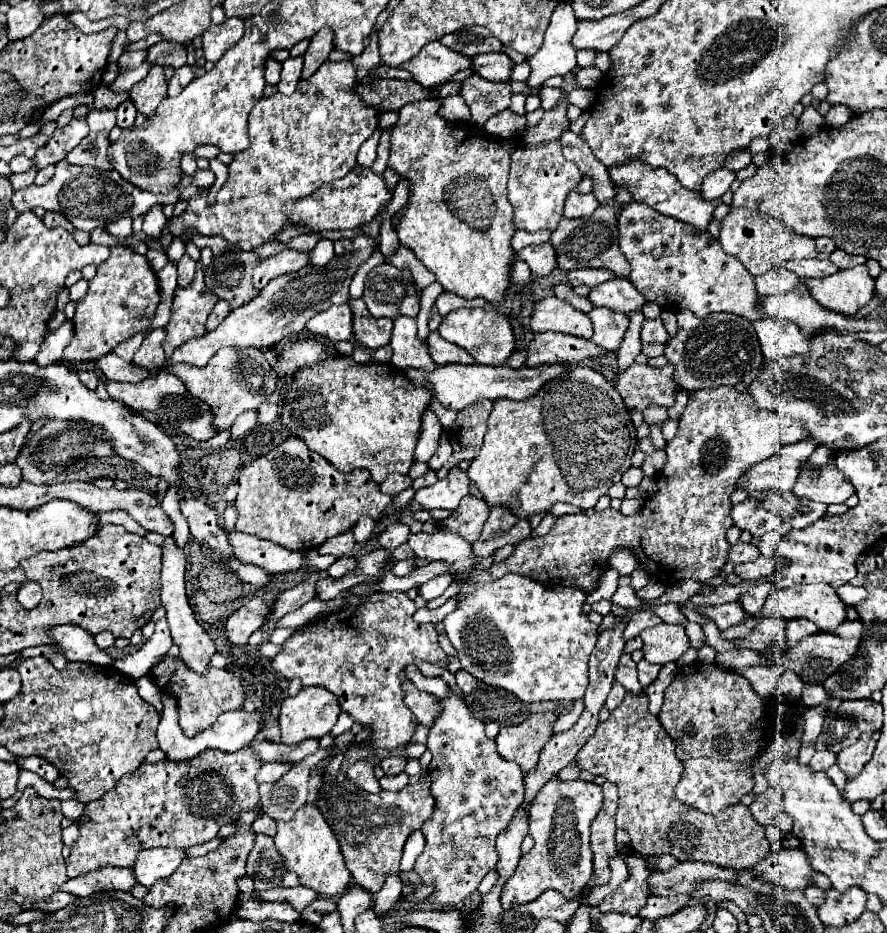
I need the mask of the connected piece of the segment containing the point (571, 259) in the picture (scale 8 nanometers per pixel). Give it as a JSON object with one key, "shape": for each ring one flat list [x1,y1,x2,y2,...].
{"shape":[[618,187,616,197,608,203,600,203,598,209,594,211,594,215,590,215,586,219,562,217,556,231,550,237,550,243,556,247,556,253,558,253,558,267,562,271,570,271,570,269,578,269,578,267,602,267,602,269,612,271,616,277,628,277,630,263,626,261,626,257,622,255,622,251,618,247,616,217,618,217,620,207,624,207,630,201,632,201,632,195,624,187]]}

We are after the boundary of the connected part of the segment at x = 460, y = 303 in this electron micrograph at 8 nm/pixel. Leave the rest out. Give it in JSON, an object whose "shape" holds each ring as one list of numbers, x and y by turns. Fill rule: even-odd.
{"shape":[[444,291,436,301,436,309,442,317,448,315,450,311,460,309,460,307,486,307,486,305,488,305,486,299,462,299,462,297,448,293,448,291]]}

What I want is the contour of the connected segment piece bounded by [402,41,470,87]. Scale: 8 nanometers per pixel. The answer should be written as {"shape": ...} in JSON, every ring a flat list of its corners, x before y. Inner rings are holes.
{"shape":[[440,41,428,43,414,59,410,59,410,63,402,63,402,69,410,71,422,87,444,83,456,71,468,67,470,67,470,59,466,55,450,51]]}

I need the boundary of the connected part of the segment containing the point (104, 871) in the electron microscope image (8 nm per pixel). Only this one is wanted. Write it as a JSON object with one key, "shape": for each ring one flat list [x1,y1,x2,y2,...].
{"shape":[[100,867,98,871,88,871,86,875,68,879,62,885,62,891,74,895,74,897,88,897,98,891,130,891,134,885,132,869,120,869,120,867]]}

